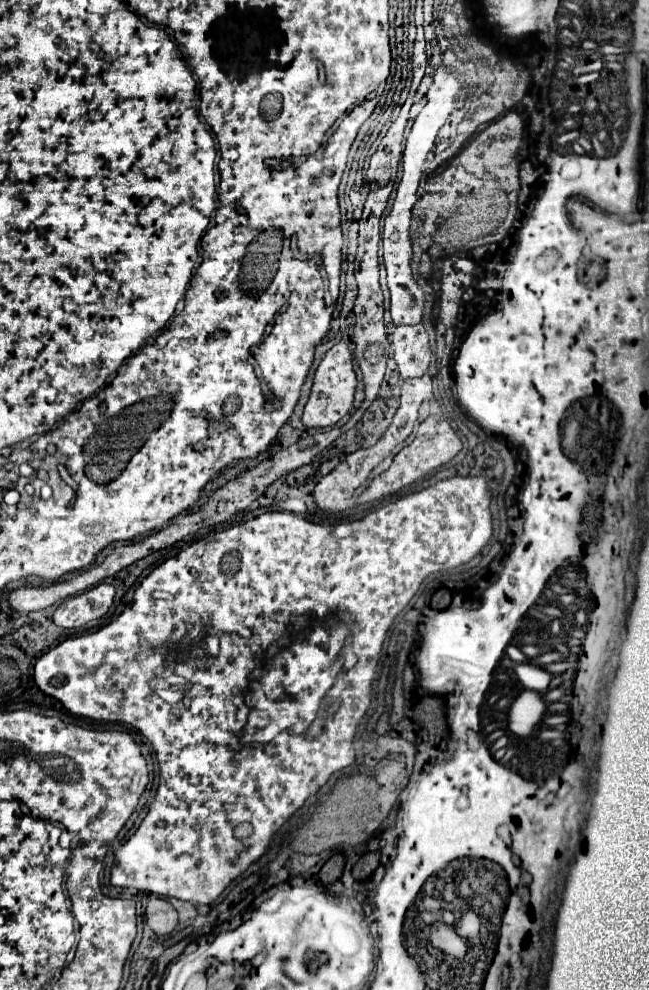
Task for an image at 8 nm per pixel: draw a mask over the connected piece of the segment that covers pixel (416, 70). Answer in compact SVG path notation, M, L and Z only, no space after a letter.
M419 29L419 35L417 35L417 41L415 41L415 51L413 51L413 89L415 89L417 83L421 81L423 71L425 71L425 65L427 65L425 39L421 37L421 29Z

